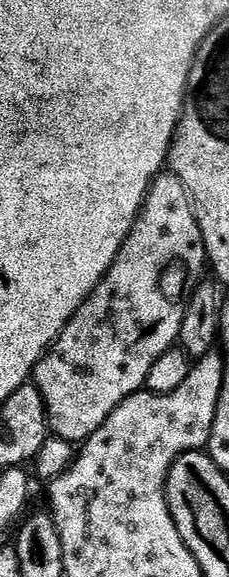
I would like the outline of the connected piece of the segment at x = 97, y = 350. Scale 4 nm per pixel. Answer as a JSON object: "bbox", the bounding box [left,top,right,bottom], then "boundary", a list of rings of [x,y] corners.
{"bbox":[32,172,208,444],"boundary":[[[163,172],[150,185],[150,191],[146,193],[142,211],[139,212],[137,220],[134,221],[134,227],[130,229],[130,234],[124,240],[124,244],[120,248],[112,268],[108,268],[108,272],[102,277],[97,288],[86,297],[84,304],[80,304],[80,308],[74,313],[72,320],[68,320],[68,324],[60,332],[58,339],[50,345],[50,349],[46,351],[44,357],[34,365],[32,382],[33,385],[38,387],[40,396],[44,396],[46,418],[50,421],[50,433],[53,437],[63,438],[75,444],[85,442],[87,438],[92,436],[92,432],[96,432],[96,428],[100,428],[100,424],[104,424],[104,420],[108,420],[108,416],[112,416],[114,409],[125,398],[132,396],[136,391],[145,387],[148,372],[152,372],[152,364],[156,364],[156,360],[160,360],[160,356],[164,356],[169,350],[175,349],[180,336],[180,324],[184,324],[184,312],[188,308],[190,297],[194,295],[194,290],[198,287],[198,283],[203,281],[204,274],[202,274],[202,269],[207,269],[207,266],[208,259],[204,248],[204,236],[200,232],[200,224],[194,215],[194,206],[190,202],[190,193],[186,191],[184,184],[177,176],[169,172]]]}

